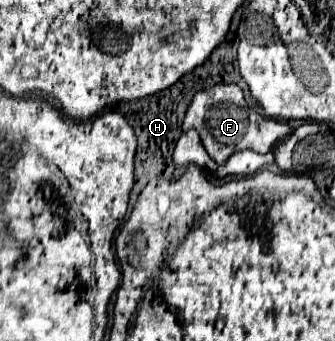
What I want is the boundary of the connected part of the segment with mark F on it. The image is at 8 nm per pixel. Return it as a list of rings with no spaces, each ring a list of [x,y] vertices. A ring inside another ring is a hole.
[[[216,84],[212,90],[196,92],[186,110],[182,128],[198,130],[208,156],[216,164],[224,164],[230,154],[234,154],[236,150],[242,150],[242,148],[250,148],[260,154],[266,154],[276,146],[276,142],[280,142],[284,136],[294,132],[292,126],[278,122],[274,118],[266,118],[266,116],[258,114],[256,110],[252,110],[238,84]]]

